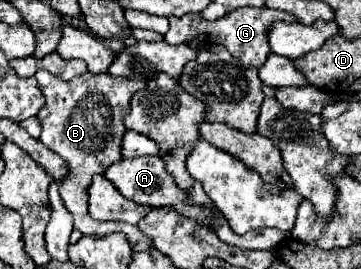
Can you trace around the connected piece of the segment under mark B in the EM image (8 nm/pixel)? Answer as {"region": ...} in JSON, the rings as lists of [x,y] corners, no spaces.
{"region":[[[40,70],[36,74],[36,80],[42,94],[46,96],[46,104],[38,112],[38,118],[42,122],[40,142],[56,152],[68,166],[68,174],[64,182],[60,182],[60,198],[74,216],[74,228],[80,230],[84,236],[108,236],[114,232],[122,232],[126,234],[134,252],[150,250],[152,238],[140,232],[138,226],[130,226],[124,222],[98,222],[92,220],[88,214],[88,186],[92,184],[92,176],[104,174],[108,166],[122,160],[120,140],[126,132],[122,120],[130,112],[132,94],[146,88],[146,82],[90,72],[66,82],[46,70]]]}

